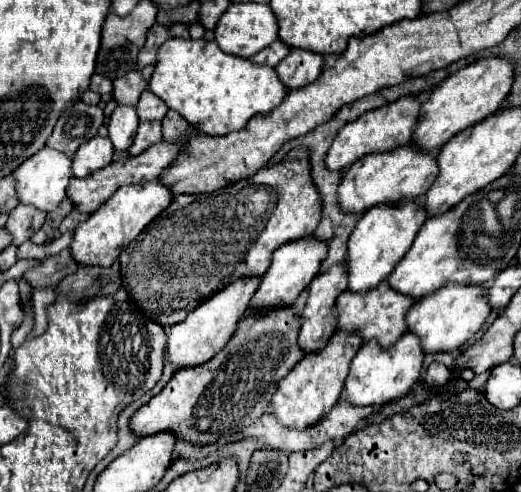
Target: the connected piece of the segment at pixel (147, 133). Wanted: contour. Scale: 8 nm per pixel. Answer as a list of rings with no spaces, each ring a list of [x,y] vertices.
[[[140,122],[138,134],[136,134],[132,146],[128,148],[128,152],[132,156],[138,156],[148,146],[152,146],[152,144],[156,144],[160,140],[162,140],[162,124],[160,122]]]

